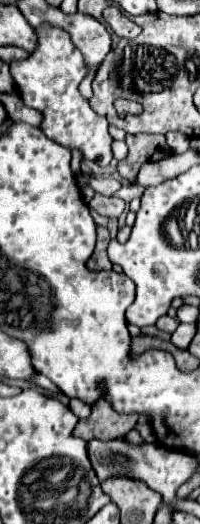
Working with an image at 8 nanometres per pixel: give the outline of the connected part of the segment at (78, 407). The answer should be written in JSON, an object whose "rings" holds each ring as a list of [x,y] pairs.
{"rings":[[[77,398],[71,399],[69,406],[73,413],[79,418],[87,418],[91,413],[91,406]]]}

